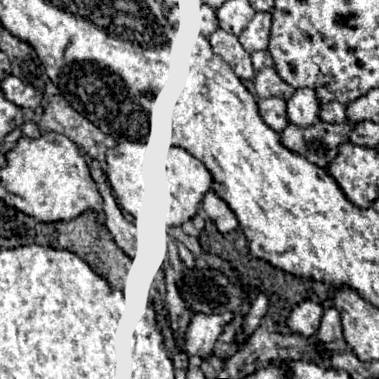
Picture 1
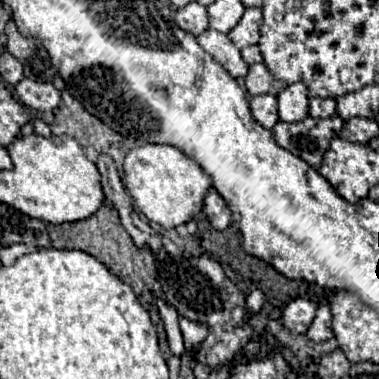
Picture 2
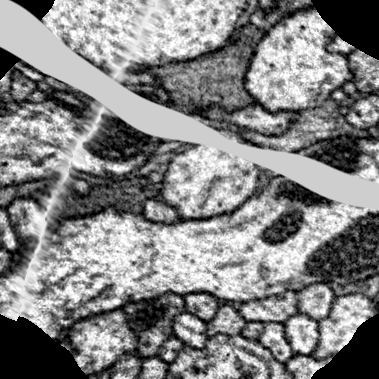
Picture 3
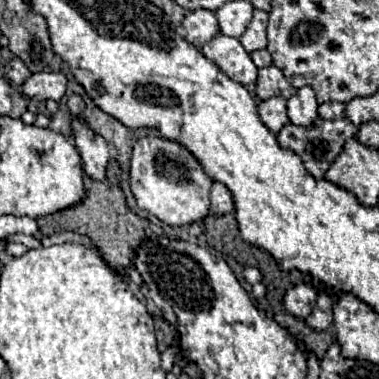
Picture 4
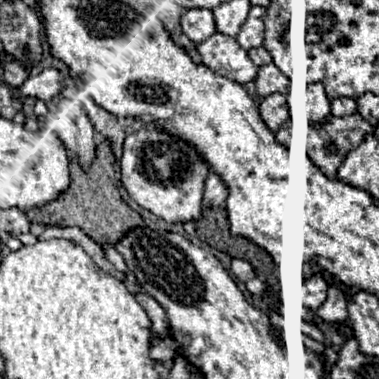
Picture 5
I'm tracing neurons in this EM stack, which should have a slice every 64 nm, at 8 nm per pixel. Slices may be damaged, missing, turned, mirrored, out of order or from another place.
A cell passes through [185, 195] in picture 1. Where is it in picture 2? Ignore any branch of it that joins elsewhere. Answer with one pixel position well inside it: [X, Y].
[168, 188]

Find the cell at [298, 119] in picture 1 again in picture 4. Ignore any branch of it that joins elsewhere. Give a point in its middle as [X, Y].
[303, 108]

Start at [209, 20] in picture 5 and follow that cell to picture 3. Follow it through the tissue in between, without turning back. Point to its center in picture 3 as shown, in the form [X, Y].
[316, 301]

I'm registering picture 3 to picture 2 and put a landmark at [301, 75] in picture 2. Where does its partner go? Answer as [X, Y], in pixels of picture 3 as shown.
[209, 351]

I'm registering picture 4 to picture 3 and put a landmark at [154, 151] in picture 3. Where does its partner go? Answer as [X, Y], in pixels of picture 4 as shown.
[171, 245]

